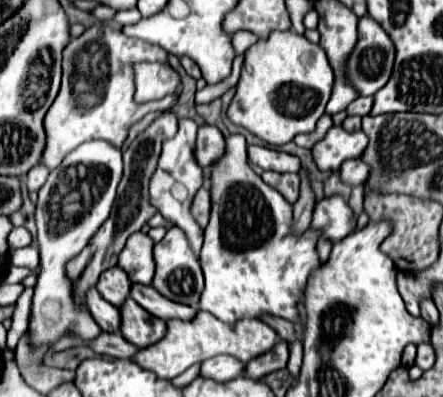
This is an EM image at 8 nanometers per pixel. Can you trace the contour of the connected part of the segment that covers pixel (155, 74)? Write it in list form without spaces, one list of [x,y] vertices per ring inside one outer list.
[[[138,63],[136,67],[136,95],[138,103],[150,99],[162,99],[180,87],[180,77],[170,65]]]

